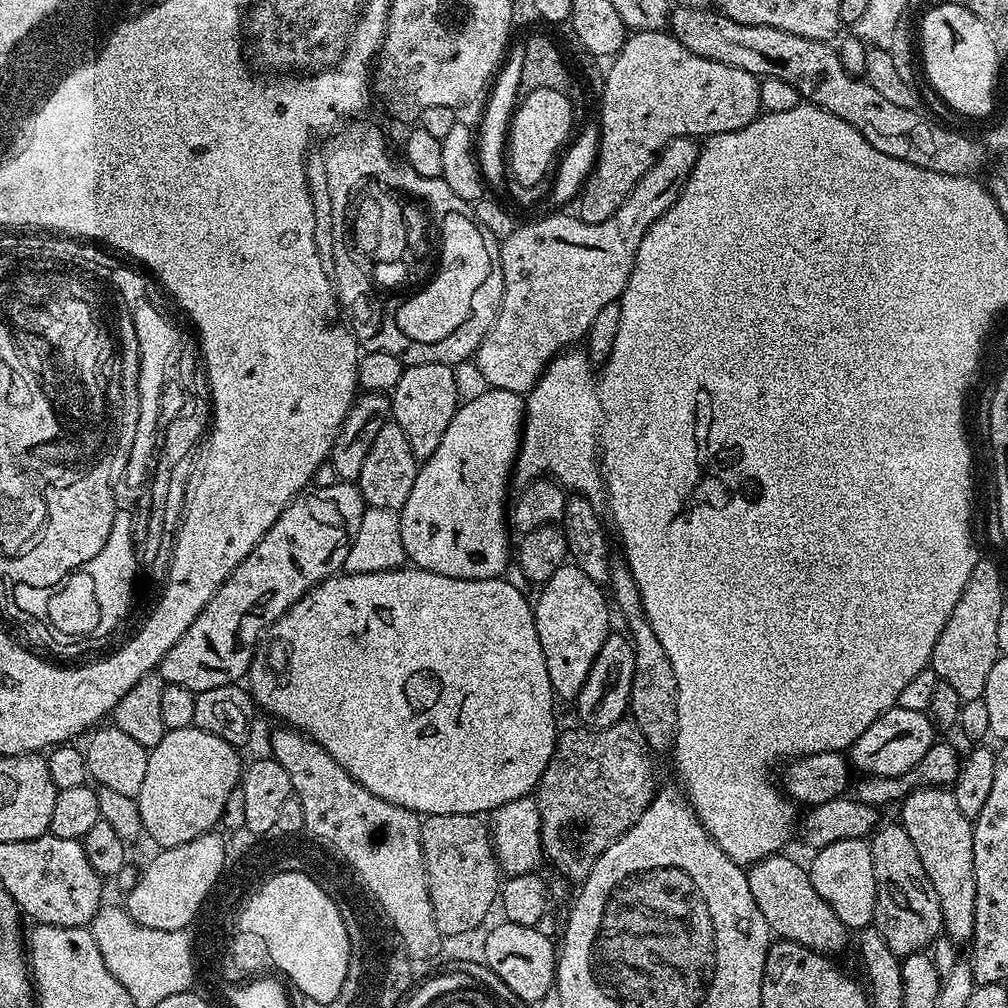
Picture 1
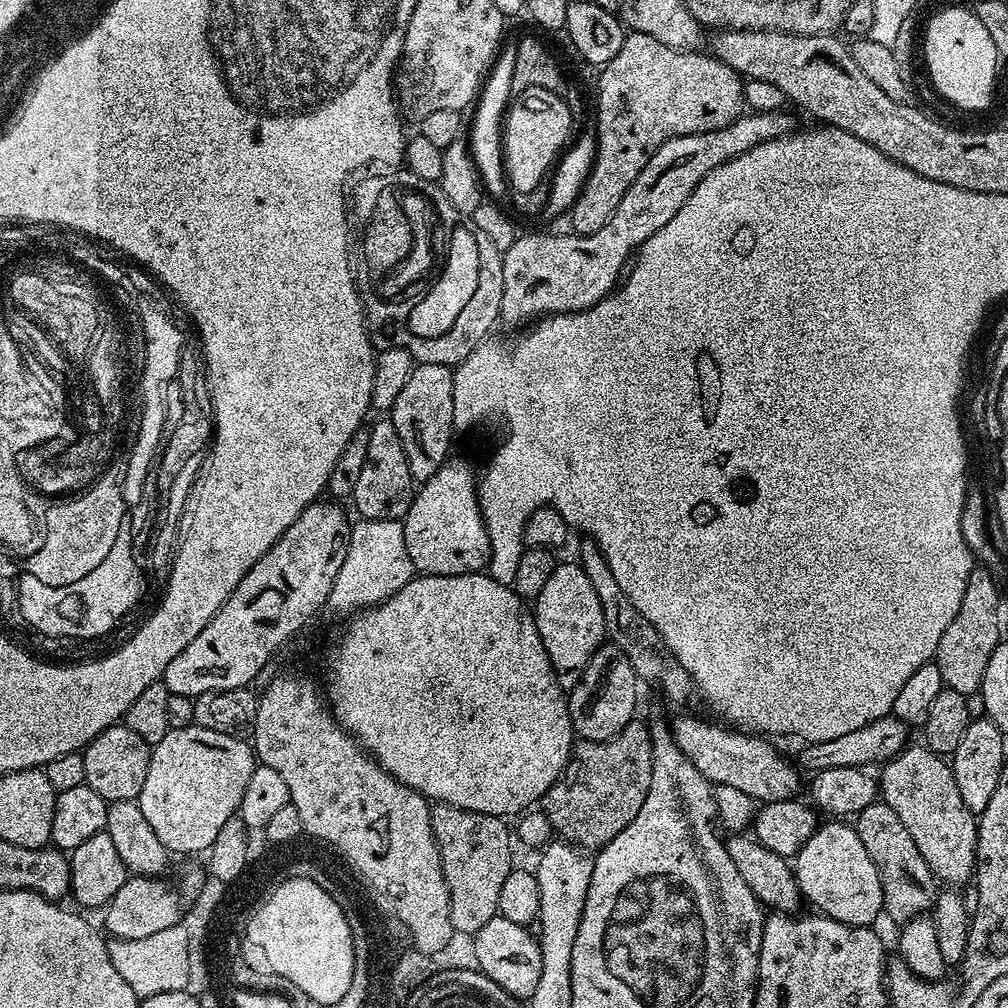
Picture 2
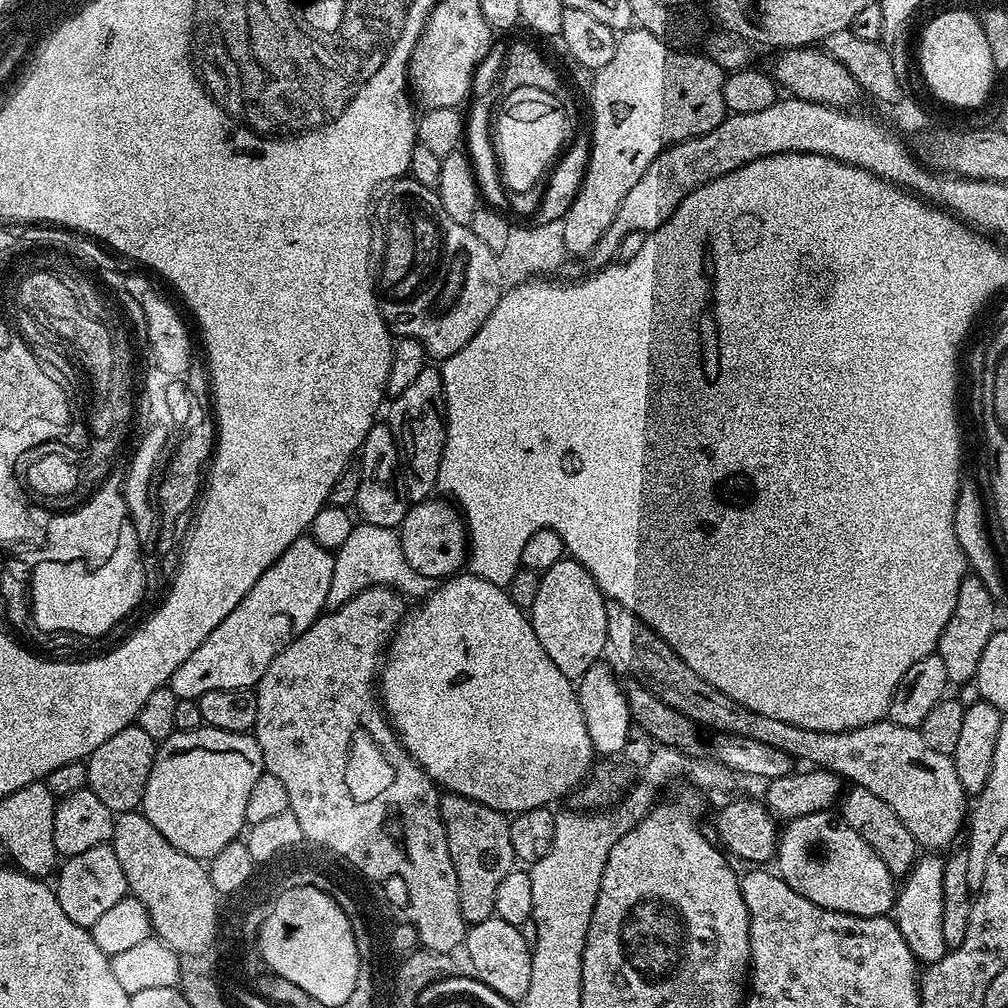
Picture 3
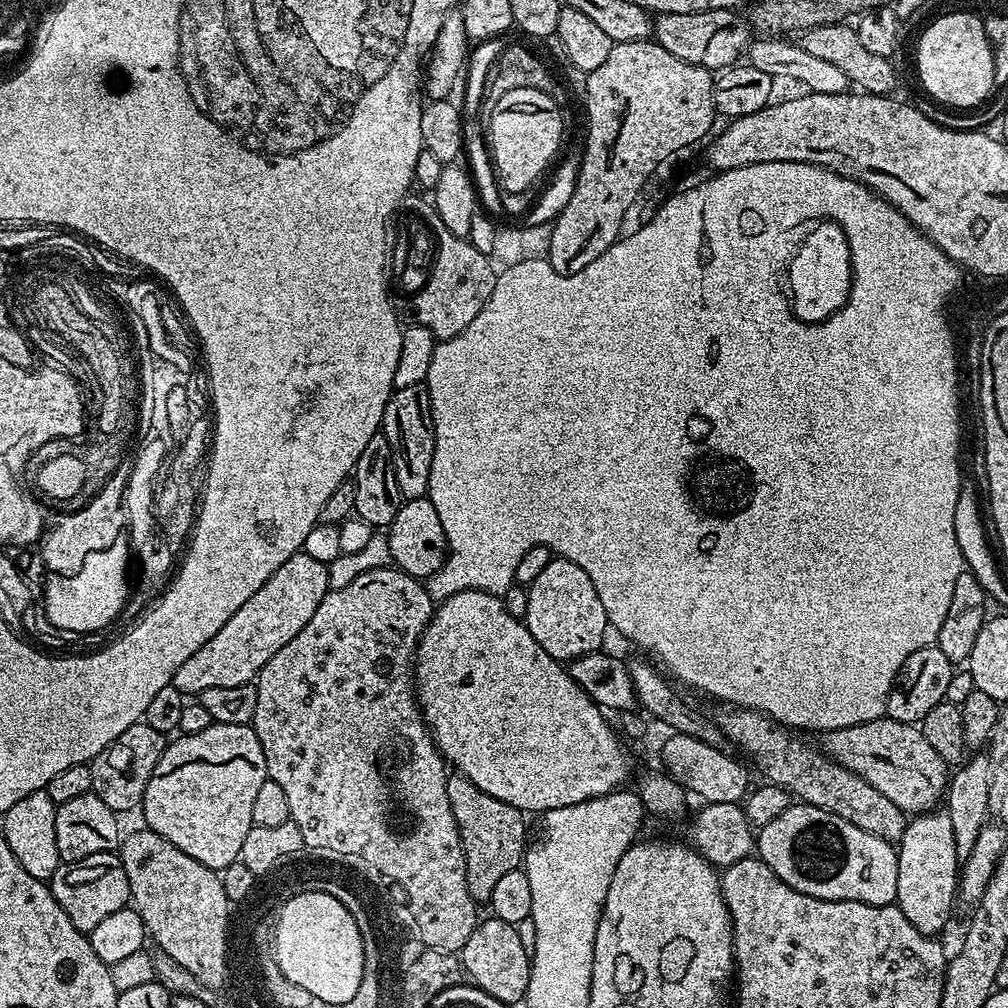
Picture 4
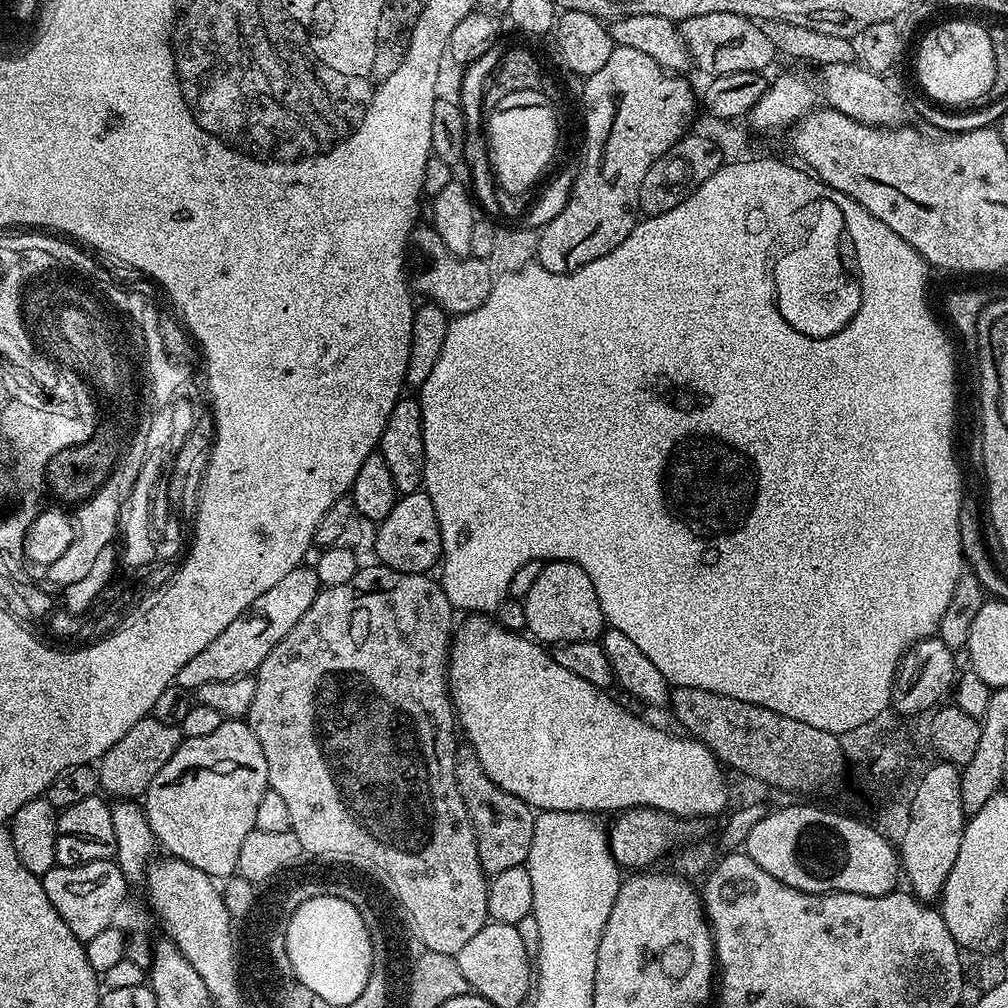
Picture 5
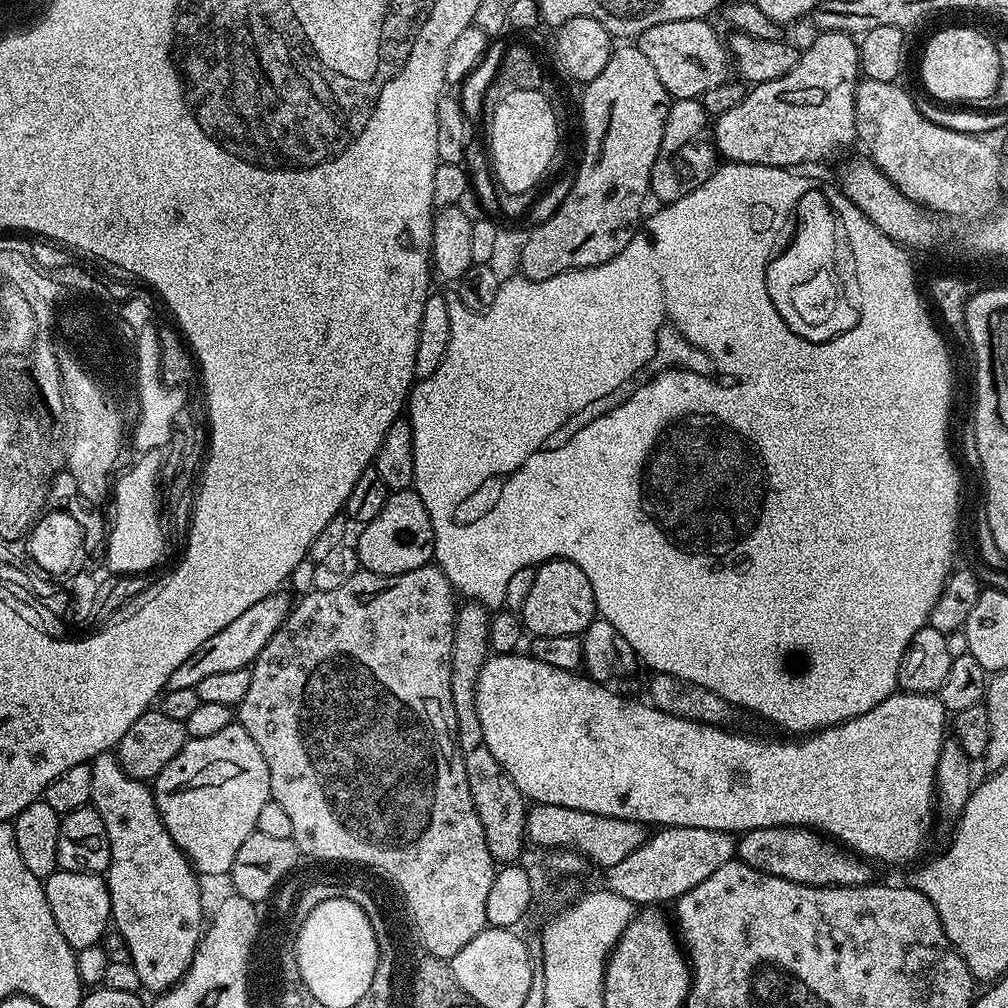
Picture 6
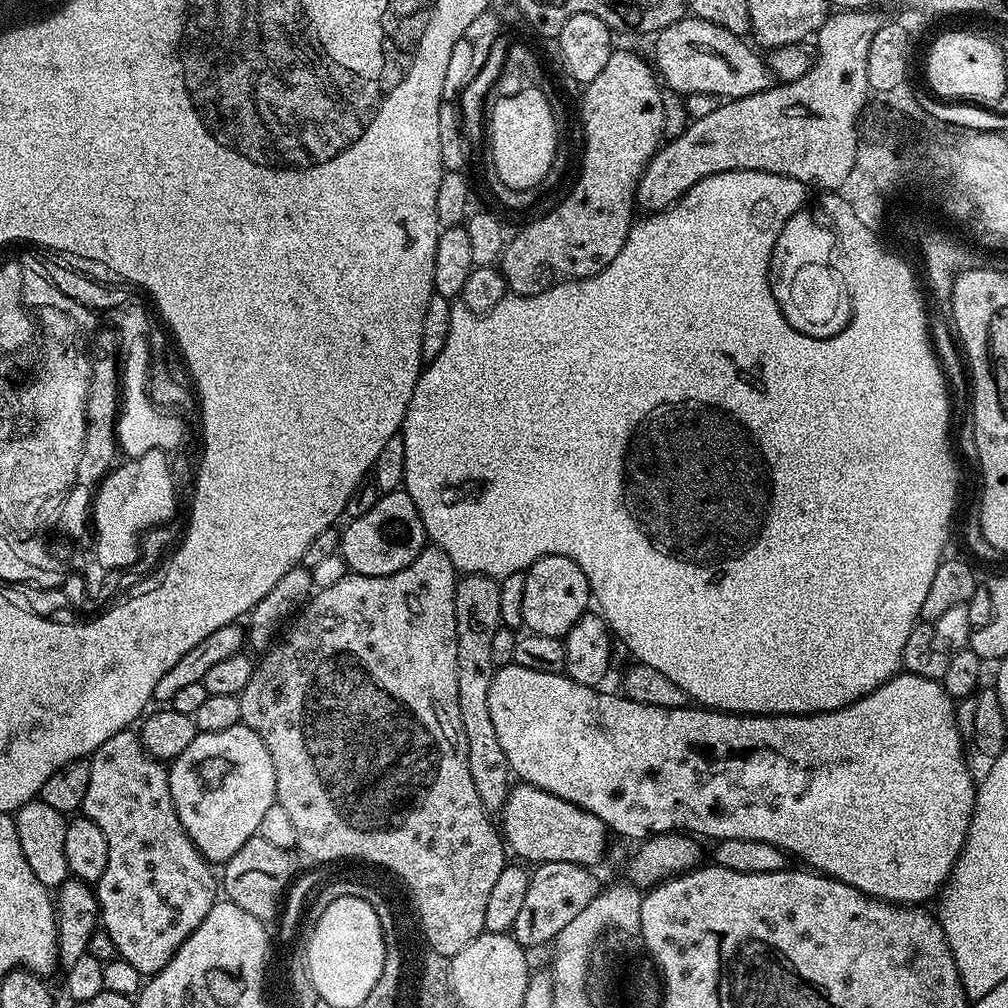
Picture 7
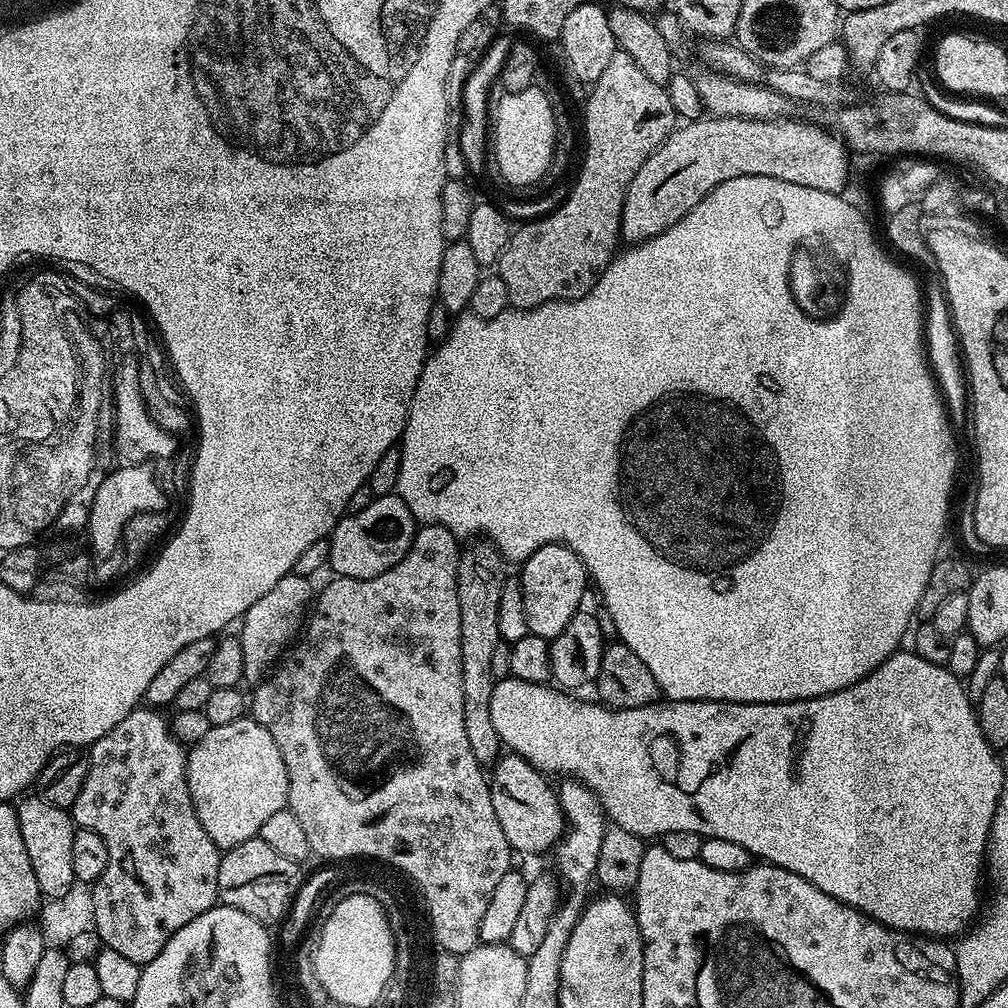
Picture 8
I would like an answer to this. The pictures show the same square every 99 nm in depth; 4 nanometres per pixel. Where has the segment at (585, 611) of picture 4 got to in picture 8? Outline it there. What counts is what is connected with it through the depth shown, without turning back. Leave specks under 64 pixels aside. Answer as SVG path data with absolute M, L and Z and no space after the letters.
M547 544L528 560L523 561L524 568L518 573L522 586L522 598L526 606L526 622L528 631L533 636L540 636L551 641L562 630L566 630L566 622L574 618L574 614L581 611L584 600L584 591L590 588L590 577L584 568L583 562L565 544Z

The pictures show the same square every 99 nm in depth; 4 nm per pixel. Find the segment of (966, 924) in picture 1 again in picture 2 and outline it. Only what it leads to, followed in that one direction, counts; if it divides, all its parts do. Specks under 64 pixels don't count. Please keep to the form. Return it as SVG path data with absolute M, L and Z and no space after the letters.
M927 746L919 747L905 748L879 769L879 795L910 830L910 838L914 838L922 858L926 858L933 877L944 886L967 885L976 871L977 817L962 802L951 763Z

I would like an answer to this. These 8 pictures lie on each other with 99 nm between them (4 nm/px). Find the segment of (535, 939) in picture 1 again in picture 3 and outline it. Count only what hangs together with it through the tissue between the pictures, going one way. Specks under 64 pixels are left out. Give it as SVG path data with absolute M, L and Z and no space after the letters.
M496 915L467 929L463 951L472 963L475 979L481 980L490 990L502 994L502 998L513 1002L523 1001L526 990L530 990L532 949L530 940L523 936L521 929L510 922L502 922Z

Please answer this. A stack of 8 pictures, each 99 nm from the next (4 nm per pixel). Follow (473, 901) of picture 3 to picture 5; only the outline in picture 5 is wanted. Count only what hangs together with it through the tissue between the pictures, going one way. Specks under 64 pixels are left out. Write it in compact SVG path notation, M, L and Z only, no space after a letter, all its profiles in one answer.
M467 742L461 743L456 750L454 778L458 778L458 794L466 802L470 822L474 826L474 838L478 842L478 862L485 876L491 878L502 874L502 870L514 870L527 865L530 854L530 842L534 842L534 822L537 813L522 798L502 790L482 770L476 752Z

